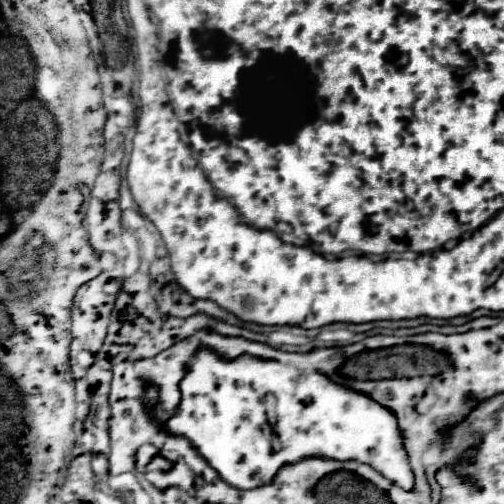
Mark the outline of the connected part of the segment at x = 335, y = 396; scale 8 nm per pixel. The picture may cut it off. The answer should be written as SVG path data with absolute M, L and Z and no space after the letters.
M199 348L193 360L185 366L185 376L179 382L179 390L181 402L169 420L155 420L155 406L159 404L157 384L145 384L143 408L159 430L167 432L169 436L187 438L199 456L205 458L207 464L221 476L221 480L233 488L253 490L271 484L281 466L297 464L305 458L329 458L341 462L357 460L369 464L403 490L413 490L415 486L415 474L409 466L409 454L403 446L405 436L399 430L397 416L389 408L375 402L369 394L335 384L323 372L295 368L251 354L241 354L227 360L211 348Z

